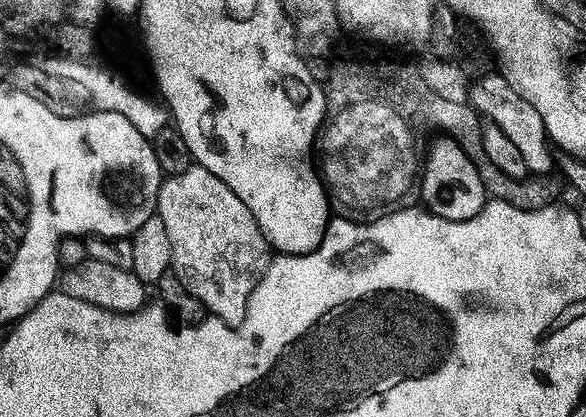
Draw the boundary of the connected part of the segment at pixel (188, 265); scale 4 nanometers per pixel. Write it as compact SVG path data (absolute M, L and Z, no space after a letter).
M199 165L187 167L182 173L169 175L161 182L160 192L156 198L155 214L159 215L162 225L166 225L166 237L170 237L172 250L171 270L186 285L198 301L202 301L205 312L209 316L221 319L227 327L242 325L246 317L246 309L250 301L250 293L258 285L258 281L266 273L270 262L270 248L262 229L258 229L258 221L242 205L242 197L226 185L226 181L218 181L210 169Z

